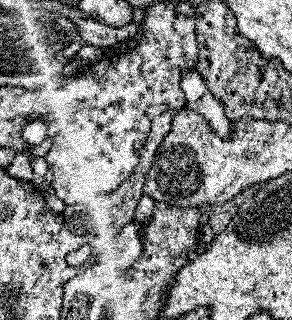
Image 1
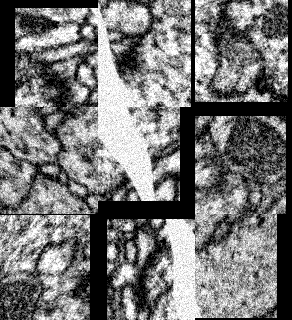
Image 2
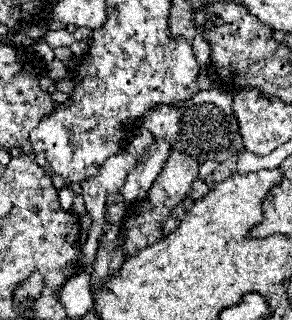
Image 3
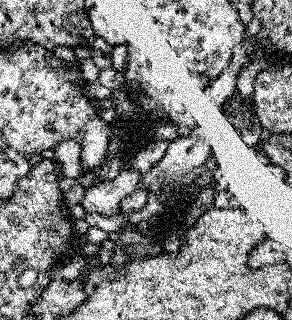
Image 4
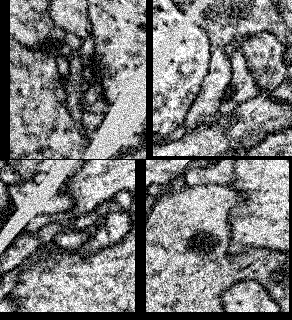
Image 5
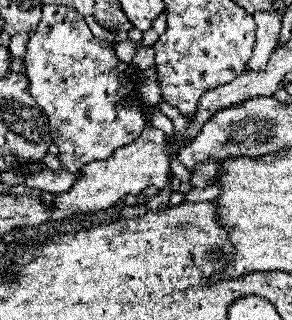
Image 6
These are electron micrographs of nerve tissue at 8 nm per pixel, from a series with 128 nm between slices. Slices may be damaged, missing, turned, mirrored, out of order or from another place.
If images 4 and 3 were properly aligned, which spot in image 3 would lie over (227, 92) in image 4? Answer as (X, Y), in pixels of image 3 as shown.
(195, 109)

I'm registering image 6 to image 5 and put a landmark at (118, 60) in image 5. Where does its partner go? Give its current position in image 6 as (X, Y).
(175, 53)

